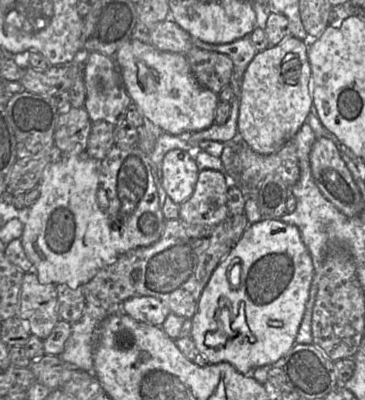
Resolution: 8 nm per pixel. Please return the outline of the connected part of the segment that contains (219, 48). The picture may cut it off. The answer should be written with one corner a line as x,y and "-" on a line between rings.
246,35
240,39
226,44
206,43
197,38
192,38
192,42
194,47
198,47
207,51
219,52
229,56
234,64
235,74
238,75
242,83
247,67
258,53
251,41
250,35

